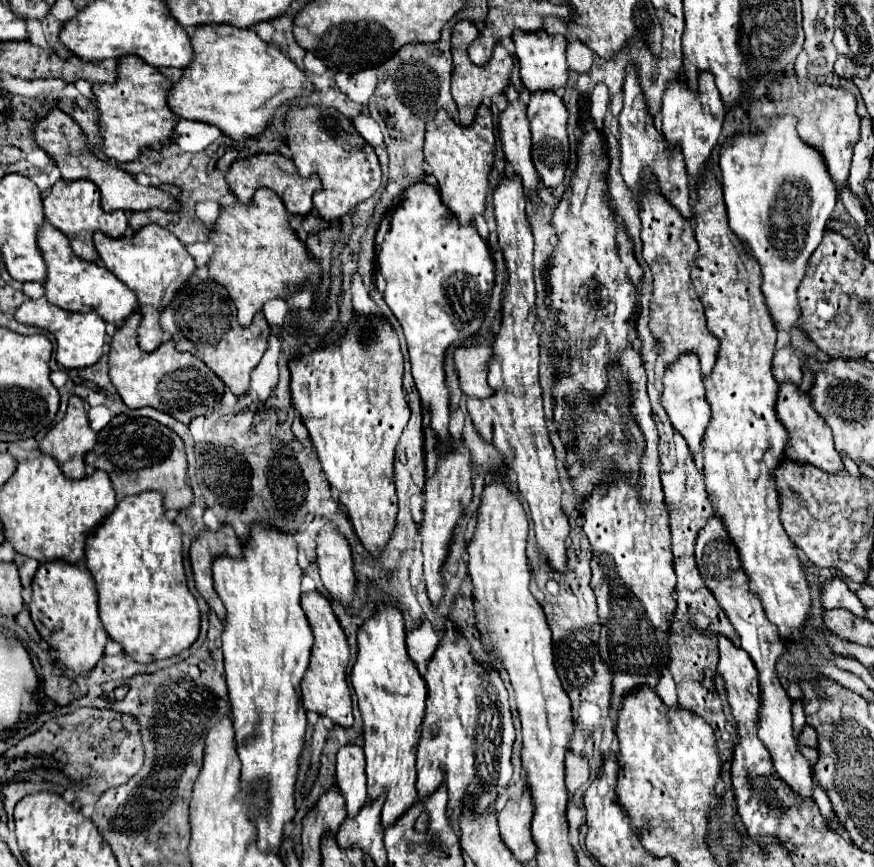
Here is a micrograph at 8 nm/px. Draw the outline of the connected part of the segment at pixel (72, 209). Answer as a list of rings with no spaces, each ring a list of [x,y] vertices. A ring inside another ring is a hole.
[[[58,180],[42,204],[44,204],[46,222],[50,222],[54,228],[58,228],[62,234],[68,236],[74,254],[80,256],[82,260],[98,262],[98,254],[92,242],[92,234],[96,230],[104,232],[106,236],[118,238],[118,236],[124,236],[128,228],[128,216],[122,210],[114,210],[108,214],[100,208],[100,192],[94,186],[94,182],[88,182],[88,180],[74,180],[74,182]]]

